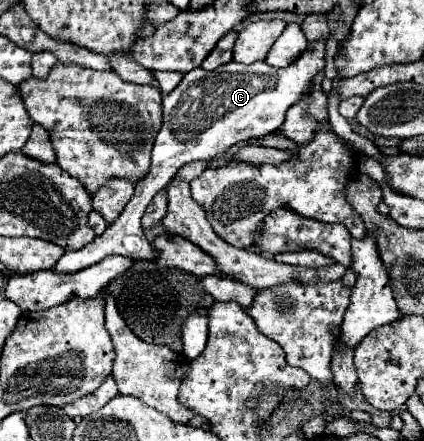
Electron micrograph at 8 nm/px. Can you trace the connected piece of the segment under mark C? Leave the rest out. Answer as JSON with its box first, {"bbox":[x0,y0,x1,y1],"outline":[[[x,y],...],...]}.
{"bbox":[54,41,326,273],"outline":[[[314,41],[310,45],[312,47],[308,47],[300,55],[300,59],[286,69],[264,65],[264,61],[256,61],[250,65],[230,61],[216,71],[204,71],[200,67],[188,71],[182,83],[162,99],[164,123],[156,135],[156,143],[152,149],[152,169],[142,181],[136,183],[134,195],[124,207],[122,215],[100,237],[82,247],[82,251],[66,251],[56,263],[54,271],[76,273],[110,255],[122,255],[134,261],[156,259],[156,251],[144,237],[144,231],[140,227],[140,219],[152,197],[162,187],[166,187],[176,171],[186,163],[198,159],[210,161],[240,141],[258,139],[280,129],[286,111],[308,95],[308,91],[314,87],[316,75],[324,69],[326,41]]]}

